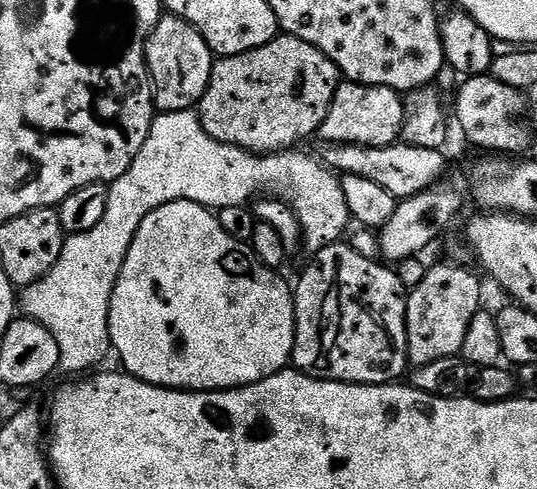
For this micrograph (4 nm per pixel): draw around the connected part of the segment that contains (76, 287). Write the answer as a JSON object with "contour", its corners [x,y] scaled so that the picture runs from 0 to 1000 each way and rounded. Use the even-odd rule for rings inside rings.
{"contour":[[[361,227],[296,229],[294,235],[291,235],[289,247],[277,258],[277,282],[270,282],[270,299],[263,299],[263,307],[255,307],[255,323],[248,323],[240,348],[233,348],[233,356],[225,356],[225,364],[207,370],[199,387],[199,395],[203,397],[203,421],[196,421],[196,446],[188,446],[188,454],[181,454],[181,462],[173,462],[173,470],[158,470],[142,483],[127,481],[117,493],[114,528],[106,528],[106,544],[99,544],[99,552],[91,552],[91,560],[84,560],[84,569],[76,569],[69,577],[56,581],[54,587],[41,591],[41,644],[48,648],[48,652],[67,654],[76,667],[84,667],[84,675],[91,675],[99,683],[99,693],[106,699],[110,740],[115,759],[155,761],[147,765],[162,765],[171,757],[182,755],[186,746],[190,746],[184,742],[188,742],[199,726],[203,730],[209,726],[210,714],[207,710],[207,685],[203,683],[203,626],[207,624],[207,603],[218,585],[218,569],[225,560],[225,544],[240,519],[240,503],[248,503],[248,487],[255,479],[263,454],[270,454],[270,446],[285,429],[292,429],[315,413],[322,413],[324,409],[350,409],[352,413],[367,413],[378,425],[406,429],[419,421],[454,421],[462,413],[473,411],[484,397],[503,395],[507,403],[525,409],[547,429],[562,466],[561,499],[564,507],[574,507],[574,517],[585,519],[596,515],[605,503],[633,497],[633,493],[641,489],[639,472],[644,470],[646,458],[652,460],[655,456],[654,440],[650,438],[650,421],[642,421],[642,389],[639,387],[637,366],[633,366],[626,354],[618,352],[615,344],[596,333],[588,321],[587,329],[583,321],[570,319],[568,313],[557,309],[564,307],[529,307],[523,311],[507,311],[503,315],[458,311],[453,303],[443,303],[432,294],[404,290],[404,282],[389,282],[382,258],[371,247],[371,239]]]}

